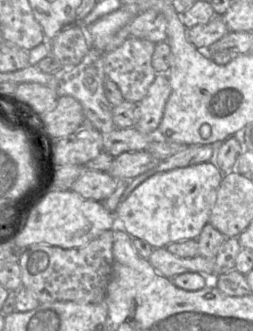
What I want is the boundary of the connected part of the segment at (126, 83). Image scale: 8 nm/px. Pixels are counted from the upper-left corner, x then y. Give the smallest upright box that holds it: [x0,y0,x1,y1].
[104,36,157,104]

